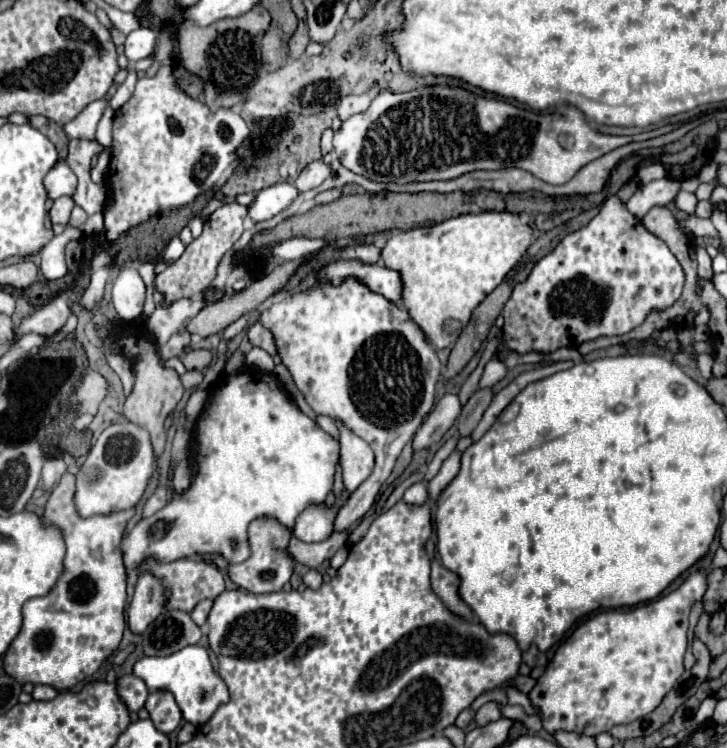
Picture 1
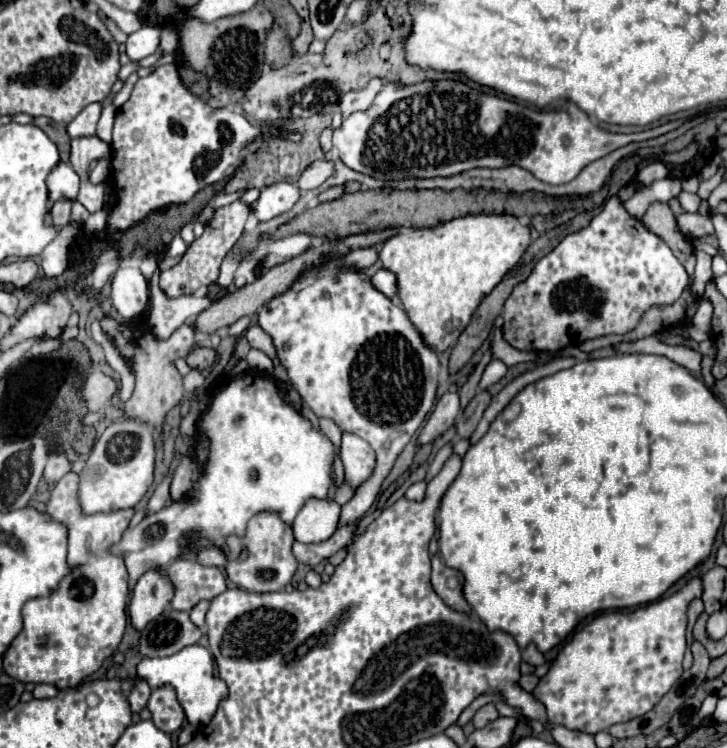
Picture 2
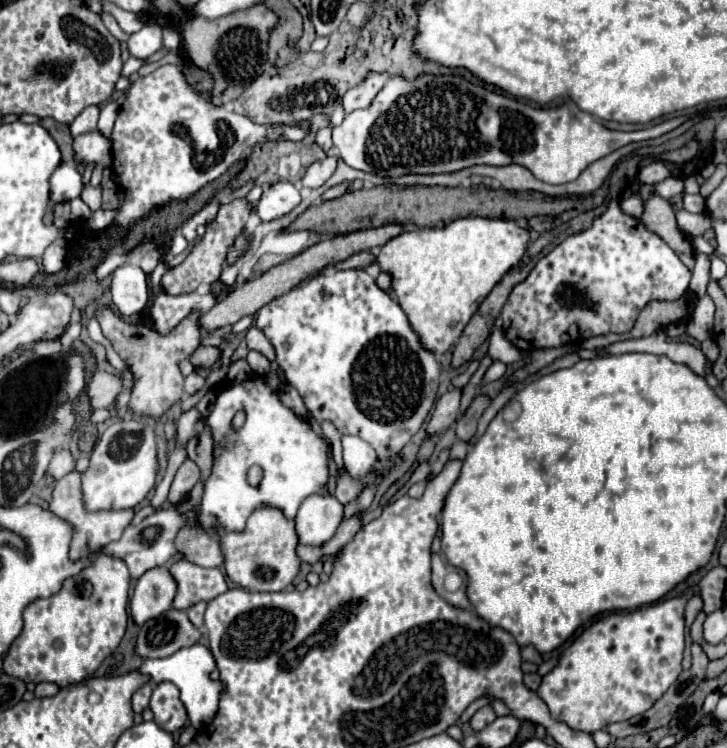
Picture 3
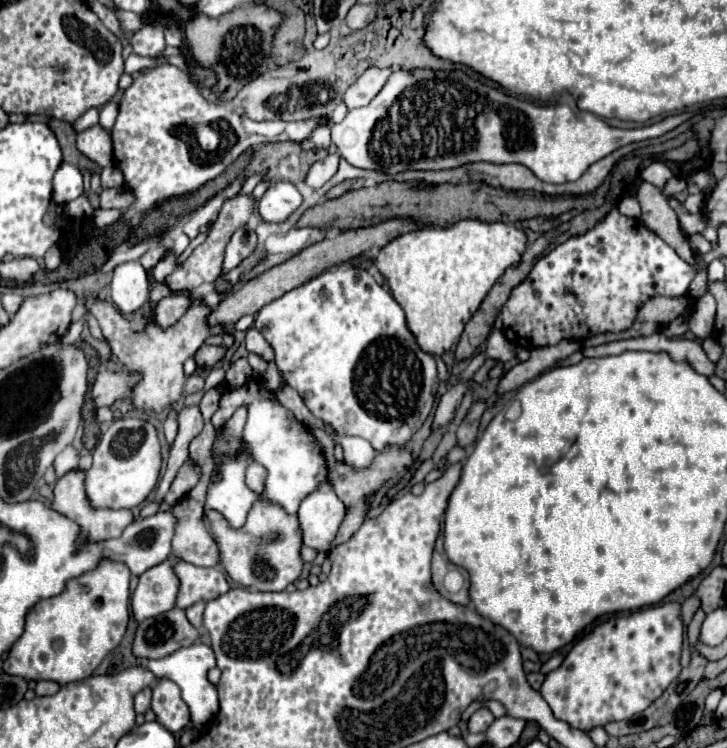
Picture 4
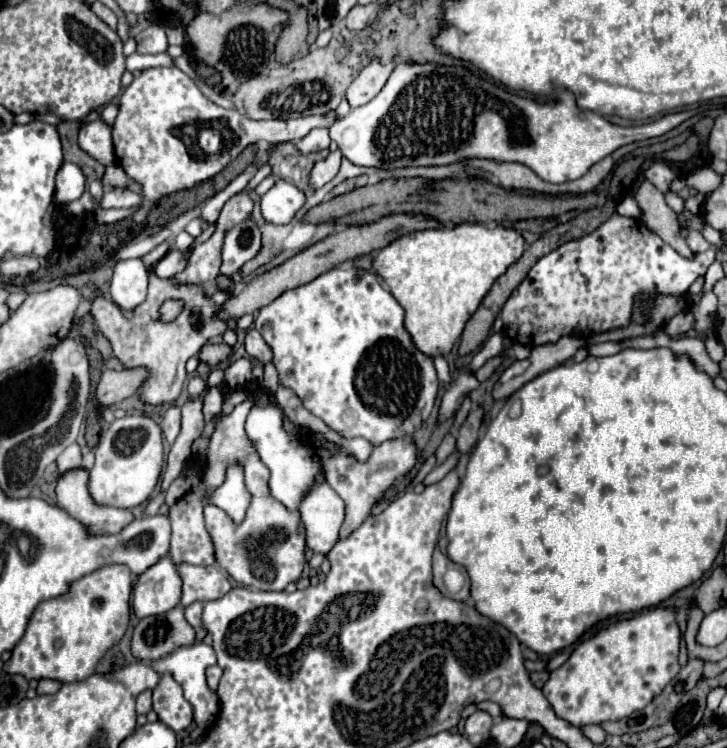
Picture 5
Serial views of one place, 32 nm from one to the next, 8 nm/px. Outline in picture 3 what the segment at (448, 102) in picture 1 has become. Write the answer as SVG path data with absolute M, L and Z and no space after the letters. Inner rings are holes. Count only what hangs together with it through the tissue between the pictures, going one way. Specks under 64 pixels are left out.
M392 76L386 86L376 94L374 102L364 108L348 114L344 122L332 128L334 146L340 152L340 158L362 172L370 172L382 178L398 178L404 174L450 174L476 164L488 166L508 166L520 164L528 168L538 180L548 184L566 184L576 180L580 172L630 142L658 138L680 126L684 118L670 118L656 126L636 130L636 132L614 132L604 128L592 116L584 114L584 122L576 122L574 114L570 114L568 106L558 108L532 108L514 98L502 96L496 90L484 88L482 84L468 82L462 76L450 78L434 78L422 76L418 80L400 80L400 76Z

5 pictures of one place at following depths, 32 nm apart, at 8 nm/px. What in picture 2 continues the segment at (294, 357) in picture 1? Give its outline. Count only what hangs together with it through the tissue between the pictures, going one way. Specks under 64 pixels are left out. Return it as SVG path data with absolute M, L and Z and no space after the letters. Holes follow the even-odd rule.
M358 272L318 278L314 284L298 292L286 290L258 310L258 324L272 336L280 364L288 370L294 388L314 414L318 418L332 418L342 430L364 438L376 452L376 468L372 476L360 484L354 496L342 506L338 528L354 524L372 506L382 482L394 466L394 460L428 416L436 400L440 370L438 356L424 342L408 314L382 292L376 292L376 288L368 284L368 278Z

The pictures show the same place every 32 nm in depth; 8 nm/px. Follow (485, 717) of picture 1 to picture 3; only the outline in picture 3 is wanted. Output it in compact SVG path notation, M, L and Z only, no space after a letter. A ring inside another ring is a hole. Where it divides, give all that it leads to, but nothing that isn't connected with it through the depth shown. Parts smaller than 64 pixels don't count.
M484 706L484 708L480 708L480 710L472 716L470 724L472 724L472 730L478 732L480 728L486 728L486 726L488 726L490 722L494 722L494 720L496 720L496 714L494 714L492 706Z

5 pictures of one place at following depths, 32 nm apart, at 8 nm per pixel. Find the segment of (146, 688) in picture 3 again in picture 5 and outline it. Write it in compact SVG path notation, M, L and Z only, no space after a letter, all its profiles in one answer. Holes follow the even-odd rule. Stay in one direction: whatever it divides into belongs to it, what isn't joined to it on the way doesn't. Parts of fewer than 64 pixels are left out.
M144 690L136 698L136 712L138 714L148 714L152 710L152 690Z

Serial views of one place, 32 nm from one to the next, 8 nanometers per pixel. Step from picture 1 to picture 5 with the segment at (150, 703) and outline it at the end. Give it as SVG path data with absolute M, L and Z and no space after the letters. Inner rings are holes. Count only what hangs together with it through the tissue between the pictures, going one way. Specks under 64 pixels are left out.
M162 676L158 686L154 688L152 708L158 714L158 720L172 728L174 732L190 728L192 720L192 706L184 700L180 692L180 684L172 680L172 676Z

